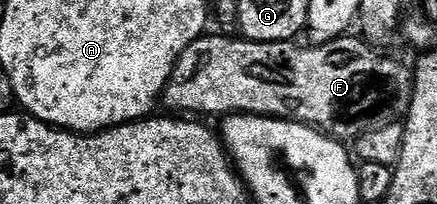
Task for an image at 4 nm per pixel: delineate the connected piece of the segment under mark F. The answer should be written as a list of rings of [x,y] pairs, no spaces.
[[[206,33],[191,45],[187,45],[187,49],[183,49],[183,53],[179,57],[179,61],[175,65],[175,69],[165,86],[163,103],[164,106],[167,105],[173,110],[170,112],[185,113],[181,111],[194,111],[197,114],[194,116],[197,117],[205,117],[201,115],[217,115],[216,117],[227,115],[263,115],[267,119],[292,119],[295,123],[305,123],[308,127],[315,127],[324,135],[328,135],[329,138],[338,141],[358,139],[359,136],[371,129],[379,129],[383,125],[391,125],[404,120],[405,116],[409,114],[409,106],[413,100],[413,71],[410,68],[405,68],[401,63],[396,63],[393,59],[388,59],[385,55],[380,55],[377,49],[370,46],[364,38],[356,37],[357,39],[349,39],[350,37],[342,37],[340,39],[332,39],[329,43],[309,45],[309,48],[296,47],[298,44],[293,41],[286,41],[284,43],[253,43],[250,39],[244,37],[236,38],[228,39],[225,35]]]

